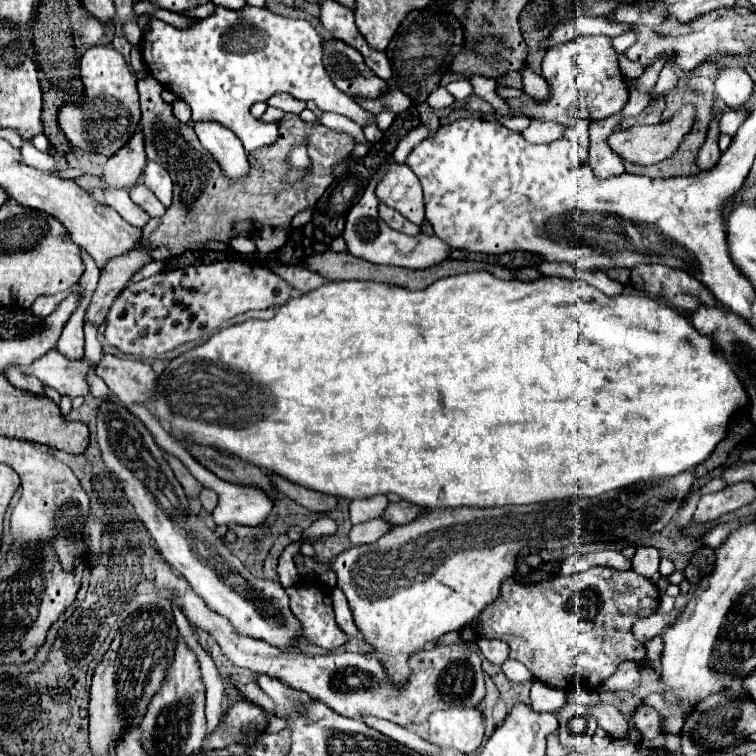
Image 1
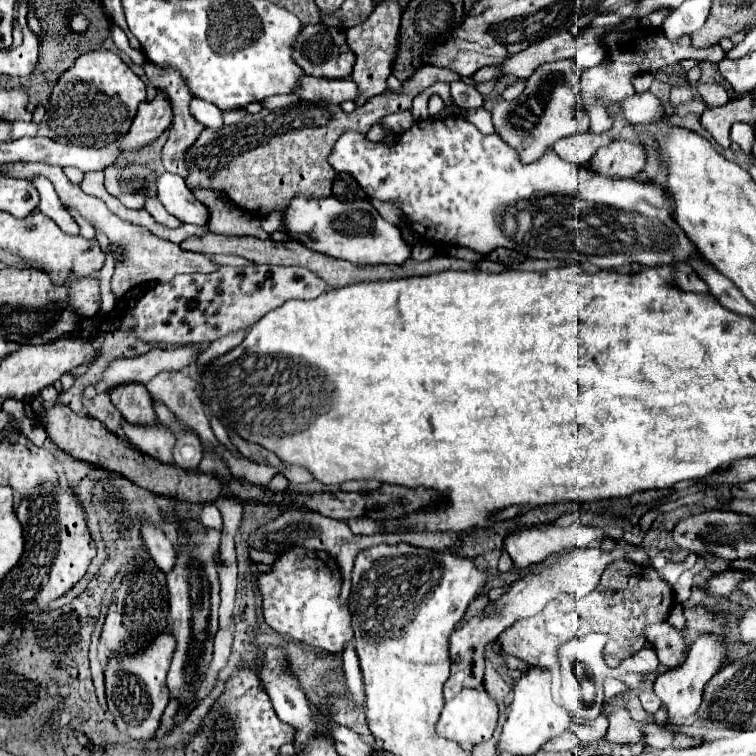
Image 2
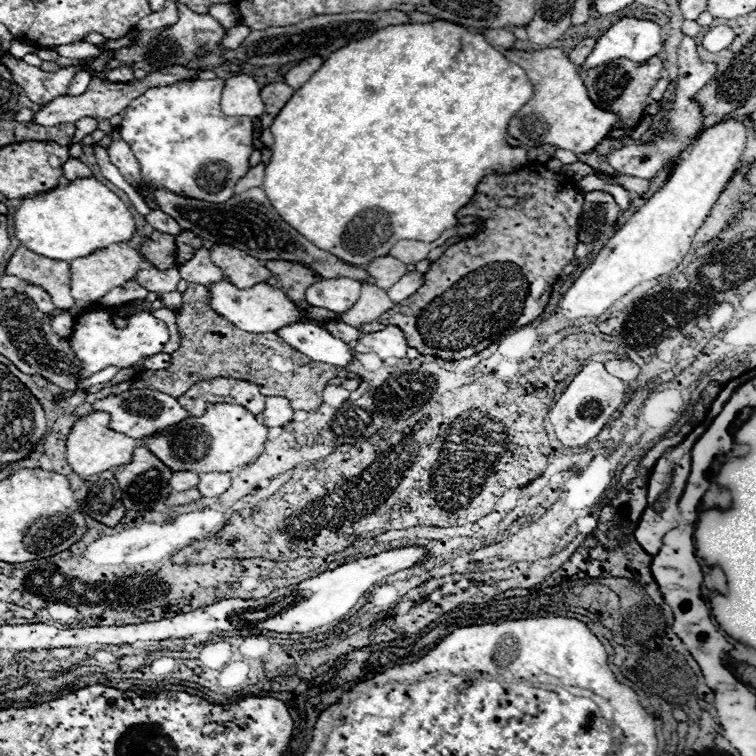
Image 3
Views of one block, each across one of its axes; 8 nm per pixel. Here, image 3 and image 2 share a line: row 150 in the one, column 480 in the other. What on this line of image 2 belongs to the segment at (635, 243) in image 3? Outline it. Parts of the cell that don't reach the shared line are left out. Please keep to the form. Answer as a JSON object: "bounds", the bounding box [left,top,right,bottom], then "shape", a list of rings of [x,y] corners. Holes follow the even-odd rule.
{"bounds":[436,688,498,748],"shape":[[[464,688],[458,696],[446,702],[436,728],[438,728],[438,734],[442,734],[444,738],[450,738],[458,742],[460,746],[468,748],[468,746],[476,746],[492,738],[496,730],[496,722],[498,722],[498,702],[486,690]]]}

